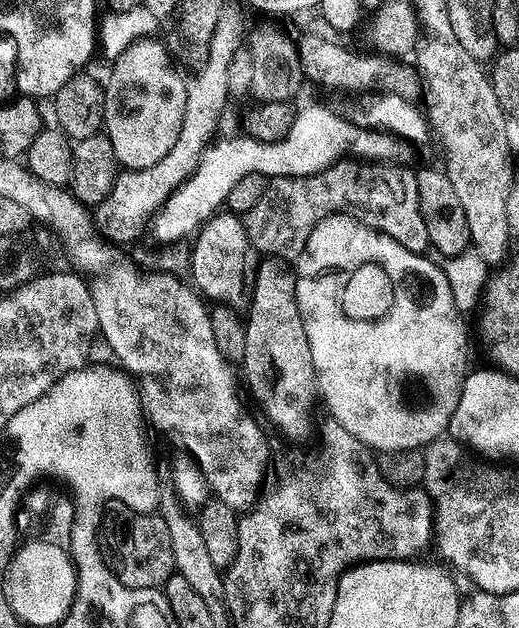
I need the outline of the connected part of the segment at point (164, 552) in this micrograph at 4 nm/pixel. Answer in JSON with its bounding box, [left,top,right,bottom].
[102,507,174,589]

